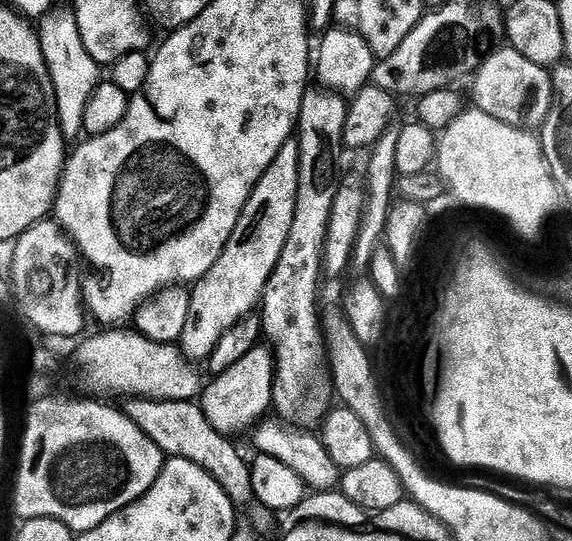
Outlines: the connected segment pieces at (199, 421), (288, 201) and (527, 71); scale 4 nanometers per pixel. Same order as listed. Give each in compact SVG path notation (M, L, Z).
M132 398L123 405L122 411L137 424L152 441L163 450L165 457L187 460L189 464L208 473L221 484L233 504L243 506L254 500L254 485L249 461L206 418L199 403L191 400L142 400Z
M290 139L282 146L248 199L247 211L256 212L252 225L248 229L245 227L228 243L222 258L191 289L192 318L188 321L182 341L182 351L187 359L207 361L220 339L238 322L242 322L242 318L253 315L261 307L268 279L274 274L286 240L290 237L298 206L299 184L300 145L295 139Z
M500 46L481 61L474 73L472 84L475 107L515 128L543 129L556 102L556 91L552 85L549 69L530 62L519 50L511 46Z

